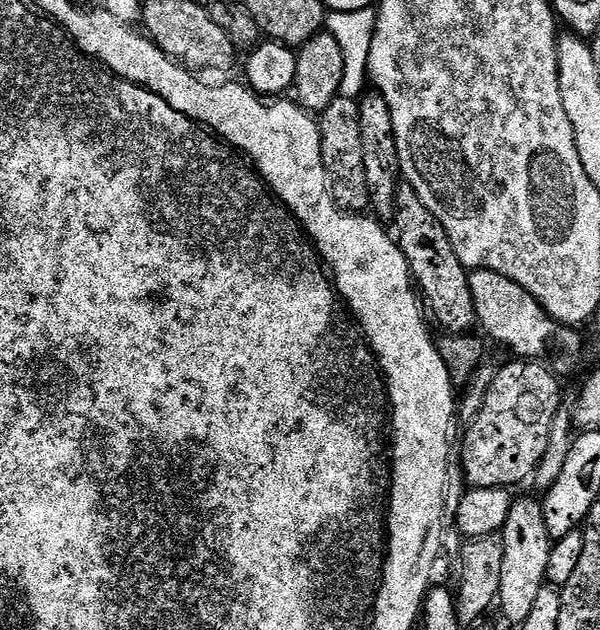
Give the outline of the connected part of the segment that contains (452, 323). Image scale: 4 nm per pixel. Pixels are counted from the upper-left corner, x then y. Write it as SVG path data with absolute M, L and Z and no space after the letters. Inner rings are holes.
M403 184L399 187L395 197L393 225L401 252L406 256L411 269L414 285L425 299L430 317L432 314L444 326L444 331L453 334L468 333L472 329L471 325L474 327L477 322L473 292L469 288L468 267L457 260L457 252L453 252L453 244L446 228L439 225L439 221L435 219L433 212L429 212L429 208L425 208L425 204L421 204L421 196L417 196L412 186Z

